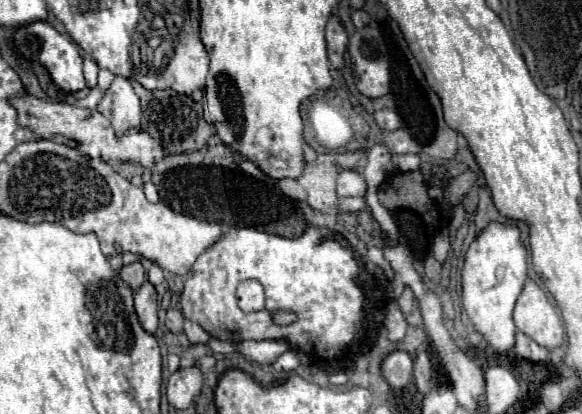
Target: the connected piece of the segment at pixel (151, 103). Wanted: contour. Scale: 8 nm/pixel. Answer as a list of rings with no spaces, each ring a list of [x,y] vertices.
[[[130,79],[136,95],[140,97],[142,103],[142,113],[144,119],[148,121],[148,133],[152,137],[156,137],[162,145],[164,151],[170,155],[180,155],[180,153],[192,153],[192,151],[200,151],[206,141],[210,139],[210,135],[214,135],[214,127],[210,123],[204,121],[202,117],[202,105],[192,101],[186,95],[180,95],[176,91],[148,91],[144,89],[140,83],[136,83],[134,79]]]

